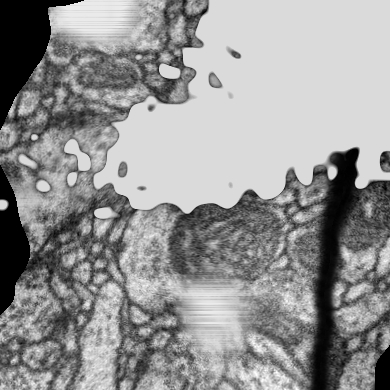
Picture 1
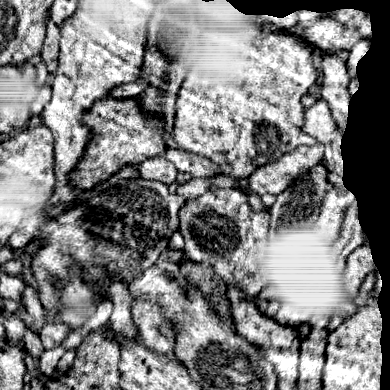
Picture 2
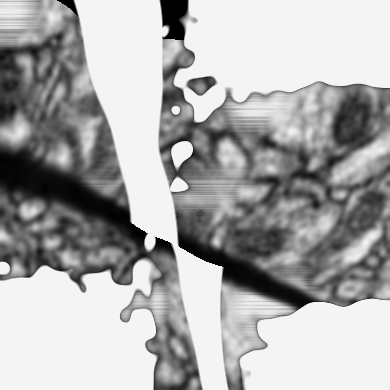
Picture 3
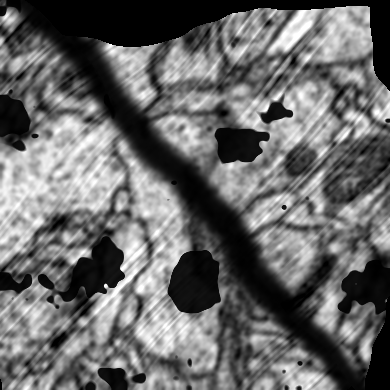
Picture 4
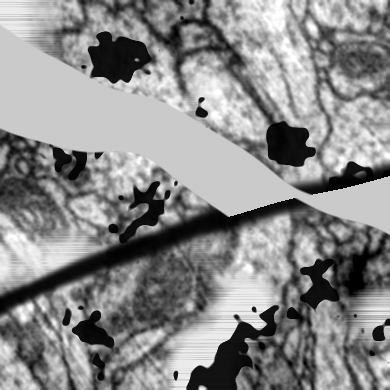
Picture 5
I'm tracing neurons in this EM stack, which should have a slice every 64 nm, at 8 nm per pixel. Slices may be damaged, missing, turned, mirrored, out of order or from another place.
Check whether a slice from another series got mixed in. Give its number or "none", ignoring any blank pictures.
none

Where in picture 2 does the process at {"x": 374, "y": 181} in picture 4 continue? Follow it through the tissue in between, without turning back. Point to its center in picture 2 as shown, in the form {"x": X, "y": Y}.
{"x": 291, "y": 219}

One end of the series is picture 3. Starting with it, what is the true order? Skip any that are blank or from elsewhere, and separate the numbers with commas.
3, 2, 1, 5, 4

